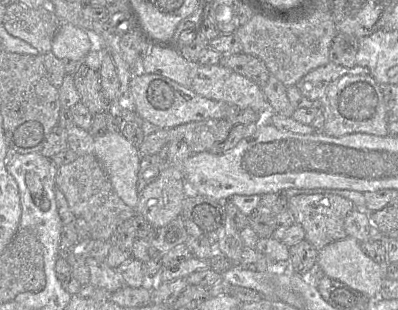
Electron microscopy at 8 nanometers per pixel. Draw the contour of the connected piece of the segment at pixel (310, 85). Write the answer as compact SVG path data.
M328 62L326 65L311 70L296 84L300 92L312 102L318 102L327 86L343 75L367 75L367 67L355 65L347 68Z

